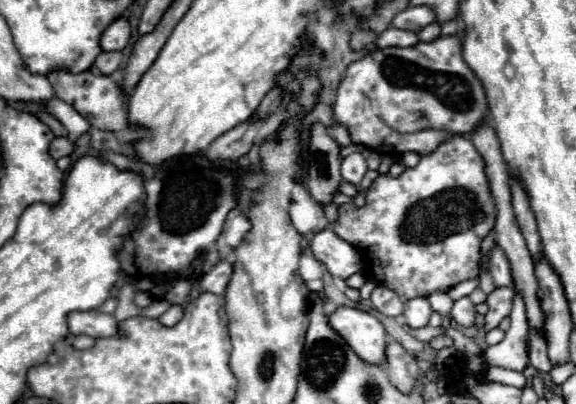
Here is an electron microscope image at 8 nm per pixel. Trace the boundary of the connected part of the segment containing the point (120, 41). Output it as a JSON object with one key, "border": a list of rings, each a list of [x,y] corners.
{"border":[[[118,17],[100,37],[102,51],[122,51],[130,39],[130,23],[126,17]]]}

